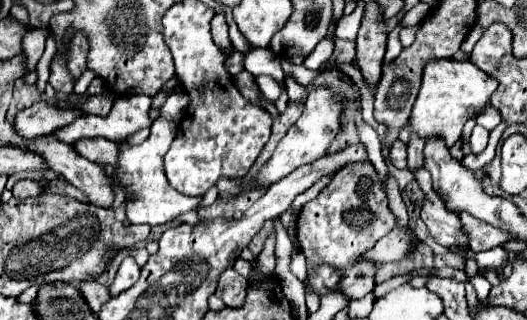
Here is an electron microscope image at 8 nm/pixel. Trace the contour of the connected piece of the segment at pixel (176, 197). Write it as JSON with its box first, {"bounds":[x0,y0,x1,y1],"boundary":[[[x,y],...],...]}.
{"bounds":[115,93,201,225],"boundary":[[[173,93],[163,107],[159,107],[159,117],[151,125],[151,135],[137,147],[131,147],[127,143],[121,143],[121,155],[119,155],[119,169],[115,169],[117,179],[125,187],[127,193],[135,197],[133,203],[127,205],[127,219],[131,223],[147,223],[147,225],[165,225],[175,221],[179,215],[187,211],[199,211],[201,197],[183,197],[171,189],[171,185],[165,179],[163,173],[163,155],[169,151],[171,141],[175,139],[177,127],[187,111],[189,97],[187,93]]]}

